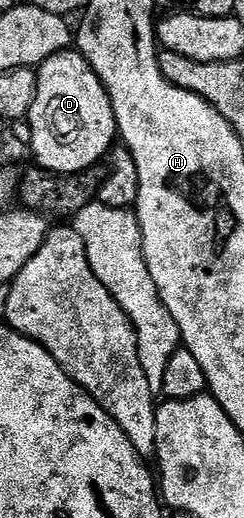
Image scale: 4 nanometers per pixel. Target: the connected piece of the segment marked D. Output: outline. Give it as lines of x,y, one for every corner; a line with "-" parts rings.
76,49
54,53
35,74
36,96
26,116
33,133
30,151
36,154
35,162
59,176
92,170
118,139
114,109
102,81

